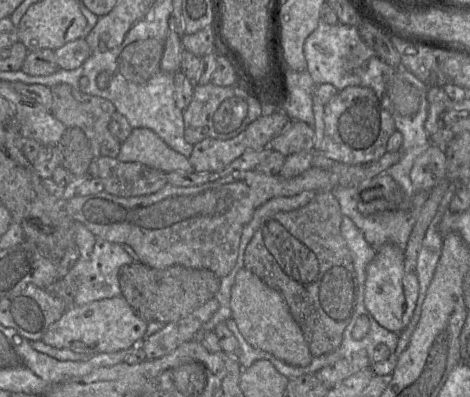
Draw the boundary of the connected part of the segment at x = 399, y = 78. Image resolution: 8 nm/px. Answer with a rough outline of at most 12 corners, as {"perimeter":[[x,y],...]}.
{"perimeter":[[320,18],[305,40],[316,86],[369,87],[403,135],[385,173],[407,198],[431,146],[428,87],[383,62],[355,26]]}

